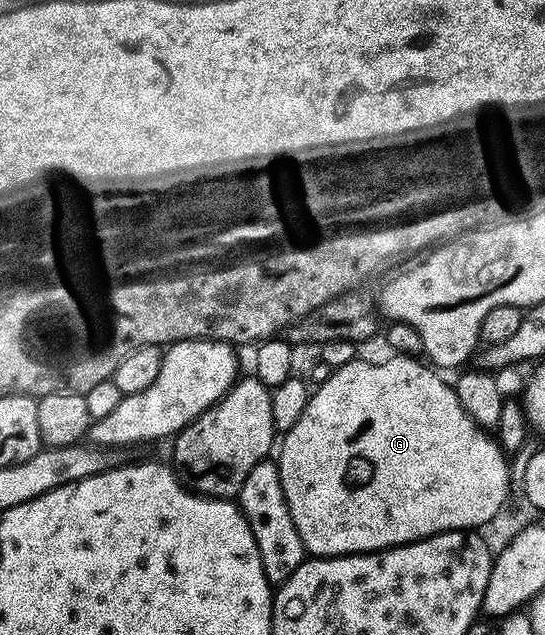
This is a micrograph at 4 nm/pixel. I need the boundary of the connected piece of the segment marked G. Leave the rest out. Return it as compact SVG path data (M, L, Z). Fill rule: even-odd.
M389 358L393 359L387 360L386 363L354 361L336 368L330 374L333 376L318 391L316 388L310 394L307 409L303 409L303 417L299 417L299 421L295 421L295 425L289 431L284 432L283 438L280 440L279 466L283 481L283 493L287 497L287 505L291 509L295 529L310 556L364 555L371 551L384 551L387 547L401 547L404 543L414 543L444 531L481 529L484 523L491 522L500 513L505 498L509 493L511 494L510 460L507 458L506 452L486 428L478 427L475 420L465 412L463 405L459 403L456 390L450 384L448 387L437 376L440 374L432 366L422 362L420 358Z

